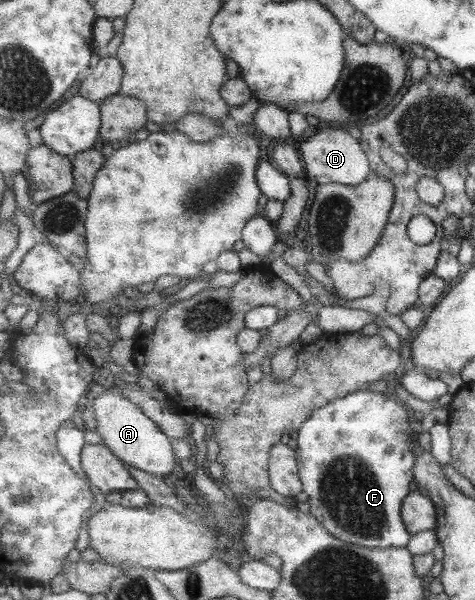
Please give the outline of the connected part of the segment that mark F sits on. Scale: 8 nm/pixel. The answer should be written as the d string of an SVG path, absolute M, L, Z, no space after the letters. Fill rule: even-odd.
M364 388L316 409L298 432L297 462L312 516L344 542L366 548L407 547L413 535L403 521L403 504L415 489L418 434L408 424L406 405Z

